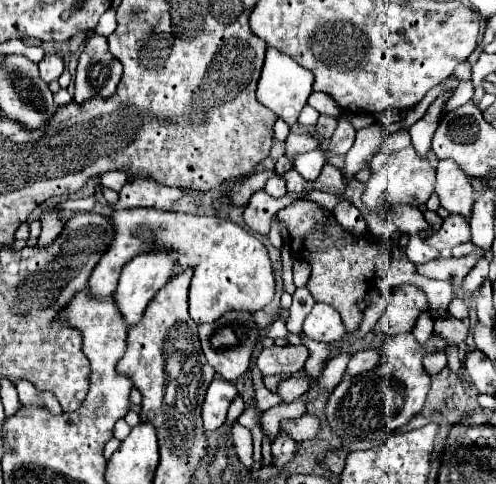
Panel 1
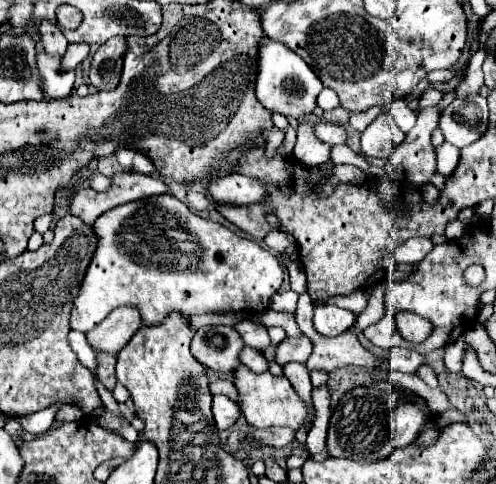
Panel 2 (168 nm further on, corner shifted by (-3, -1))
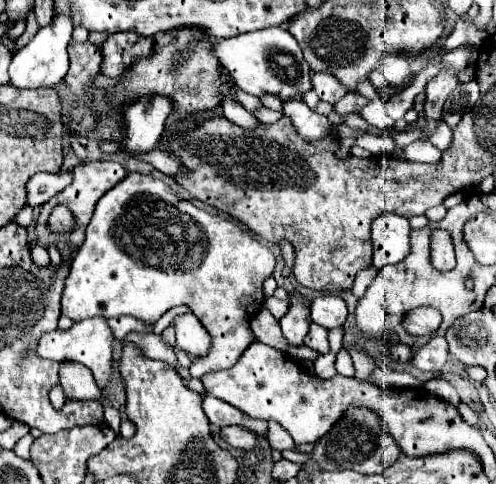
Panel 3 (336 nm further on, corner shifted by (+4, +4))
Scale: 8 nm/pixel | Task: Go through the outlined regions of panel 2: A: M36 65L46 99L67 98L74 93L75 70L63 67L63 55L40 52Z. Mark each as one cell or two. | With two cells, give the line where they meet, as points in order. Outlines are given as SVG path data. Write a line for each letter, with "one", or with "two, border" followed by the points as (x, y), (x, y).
A: one

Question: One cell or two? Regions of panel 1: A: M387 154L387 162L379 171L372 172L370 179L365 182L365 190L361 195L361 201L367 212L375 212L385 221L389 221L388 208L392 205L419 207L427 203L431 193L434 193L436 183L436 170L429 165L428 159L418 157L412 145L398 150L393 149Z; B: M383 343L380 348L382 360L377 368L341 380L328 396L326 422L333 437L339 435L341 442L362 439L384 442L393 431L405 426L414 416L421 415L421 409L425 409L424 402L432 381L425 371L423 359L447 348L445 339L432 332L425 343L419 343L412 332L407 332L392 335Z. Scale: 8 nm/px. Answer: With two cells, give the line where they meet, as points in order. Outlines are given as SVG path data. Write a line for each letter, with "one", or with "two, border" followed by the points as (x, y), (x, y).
A: one
B: one

